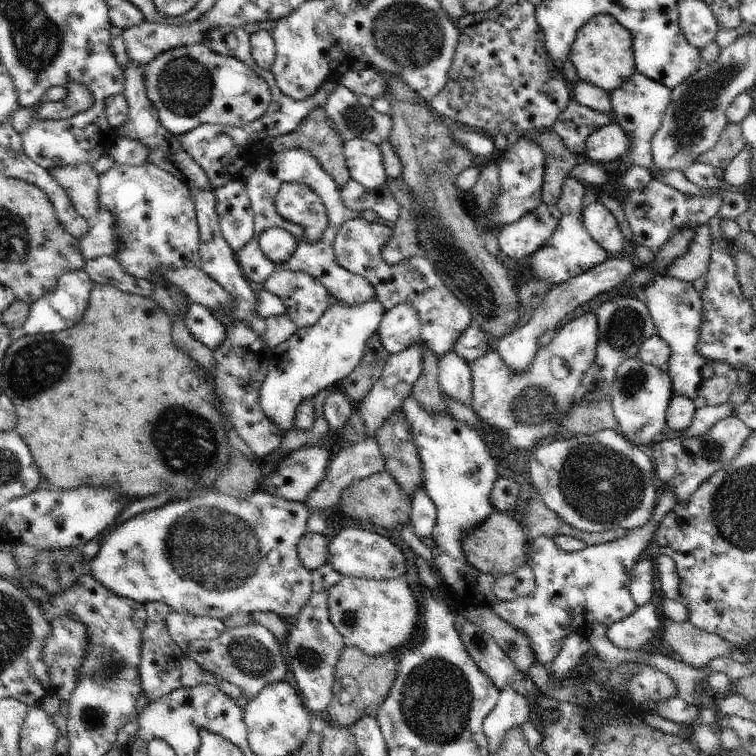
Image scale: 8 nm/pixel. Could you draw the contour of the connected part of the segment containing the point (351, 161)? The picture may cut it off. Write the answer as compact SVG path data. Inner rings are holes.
M358 137L342 143L342 151L352 180L372 190L387 182L379 145Z

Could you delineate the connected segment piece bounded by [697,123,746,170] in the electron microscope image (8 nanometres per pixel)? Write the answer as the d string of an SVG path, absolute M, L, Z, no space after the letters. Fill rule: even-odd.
M728 123L722 129L716 144L698 157L700 163L725 168L736 158L736 155L745 147L745 138L739 124Z

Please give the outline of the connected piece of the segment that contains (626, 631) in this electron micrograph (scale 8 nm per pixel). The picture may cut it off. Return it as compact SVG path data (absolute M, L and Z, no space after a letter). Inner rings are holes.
M651 602L643 604L637 607L628 618L610 625L605 635L614 646L622 650L640 649L647 644L652 634L661 628L656 610Z

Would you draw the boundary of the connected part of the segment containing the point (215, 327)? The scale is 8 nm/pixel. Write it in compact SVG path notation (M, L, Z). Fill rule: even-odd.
M192 304L185 314L185 325L197 341L216 350L227 339L227 326L212 311L206 305Z

